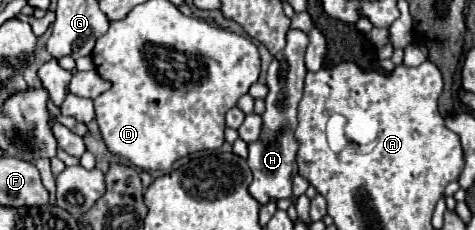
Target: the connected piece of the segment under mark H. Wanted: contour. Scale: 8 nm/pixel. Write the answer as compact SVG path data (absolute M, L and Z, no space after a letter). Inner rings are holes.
M288 30L286 34L286 48L278 52L268 68L268 96L266 96L266 112L262 134L256 142L252 142L250 154L248 154L248 166L254 174L254 180L250 184L250 194L260 204L268 204L272 198L290 198L292 196L292 176L294 176L294 158L298 150L298 142L294 138L296 128L296 108L302 98L302 80L306 76L304 66L304 52L308 46L308 36L302 30Z

